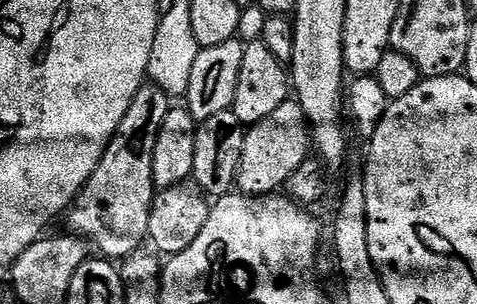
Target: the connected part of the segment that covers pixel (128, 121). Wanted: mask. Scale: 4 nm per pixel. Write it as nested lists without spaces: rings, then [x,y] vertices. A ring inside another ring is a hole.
[[[143,83],[100,163],[67,210],[69,230],[98,247],[105,258],[120,261],[129,257],[149,236],[148,219],[156,192],[152,171],[156,135],[160,123],[164,123],[164,115],[172,108],[172,101],[166,97],[169,97],[167,90],[153,83]]]

